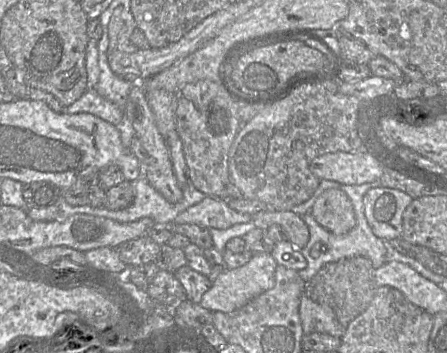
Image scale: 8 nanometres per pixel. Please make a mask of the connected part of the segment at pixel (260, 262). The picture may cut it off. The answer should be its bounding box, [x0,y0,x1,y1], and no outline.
[200,253,278,312]

